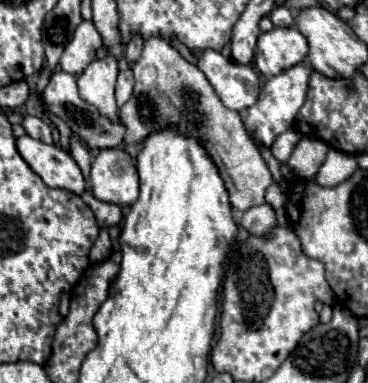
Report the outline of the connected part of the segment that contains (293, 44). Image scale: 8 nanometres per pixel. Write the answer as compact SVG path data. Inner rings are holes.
M273 28L257 40L255 64L267 78L303 62L307 56L307 38L297 28Z

